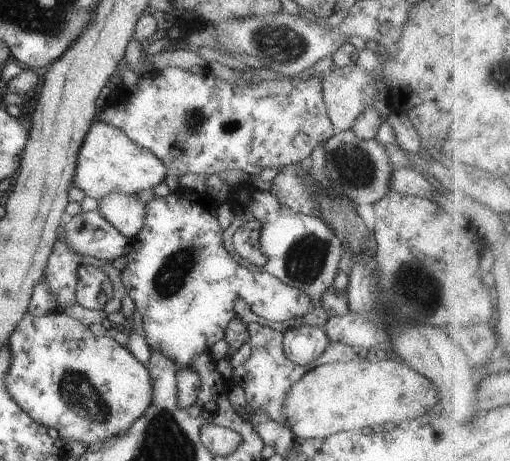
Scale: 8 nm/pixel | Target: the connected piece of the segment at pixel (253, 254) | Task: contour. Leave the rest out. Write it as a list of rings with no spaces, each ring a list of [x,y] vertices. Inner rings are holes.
[[[251,219],[233,233],[232,241],[235,250],[243,258],[255,266],[263,266],[267,257],[260,251],[260,223]]]

